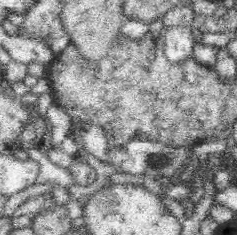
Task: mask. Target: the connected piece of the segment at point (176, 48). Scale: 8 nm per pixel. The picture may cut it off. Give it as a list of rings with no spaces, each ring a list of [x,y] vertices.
[[[188,24],[164,28],[163,38],[164,53],[169,61],[179,62],[192,56],[196,35],[195,29]]]

